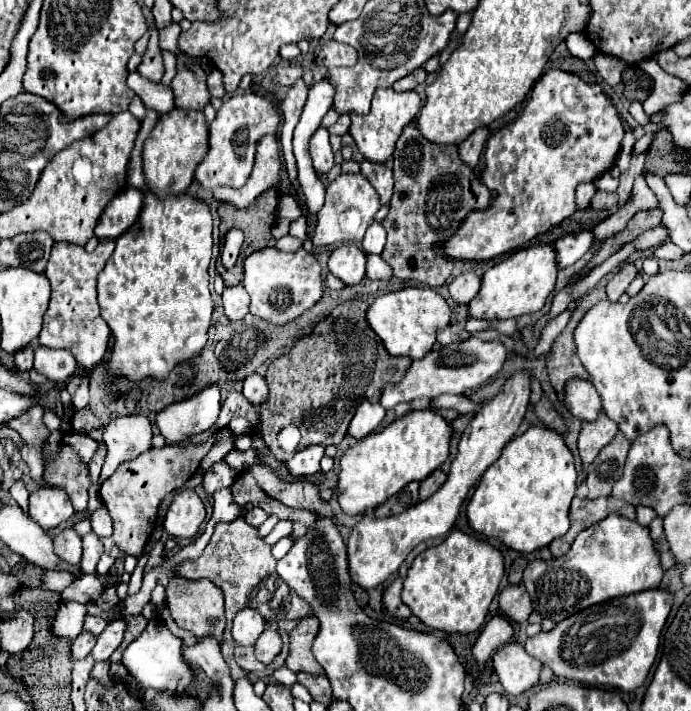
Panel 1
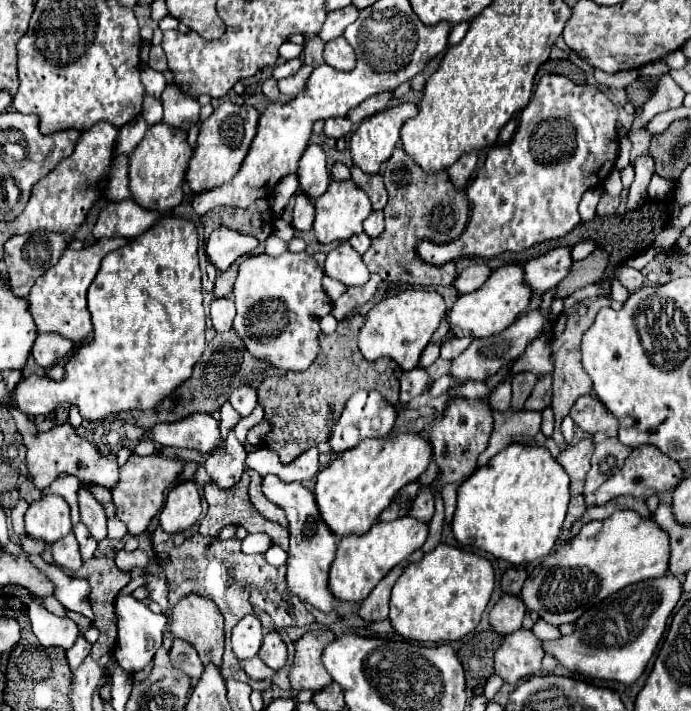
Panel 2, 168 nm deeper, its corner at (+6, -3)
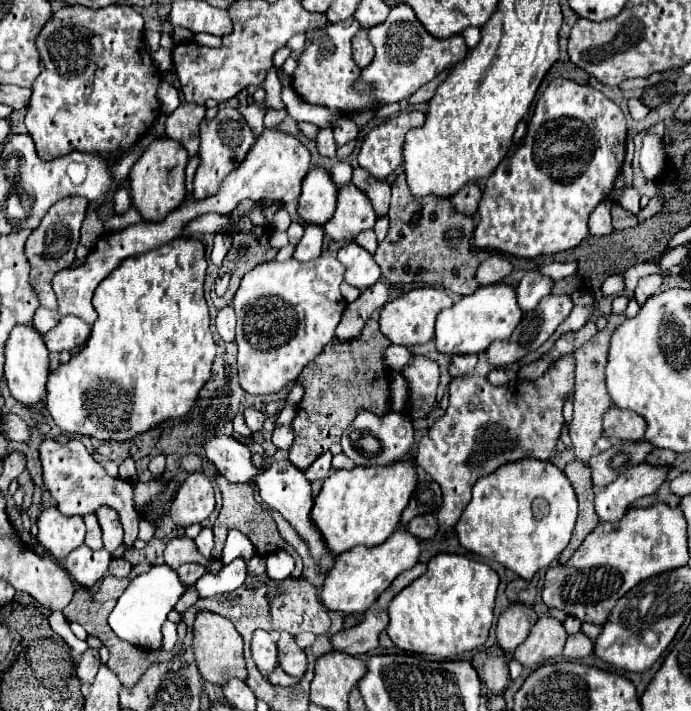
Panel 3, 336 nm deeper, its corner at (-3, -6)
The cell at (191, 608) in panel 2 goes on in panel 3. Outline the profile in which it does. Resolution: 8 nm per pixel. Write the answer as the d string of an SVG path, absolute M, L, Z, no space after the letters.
M199 612L195 620L195 640L193 640L193 650L197 658L197 666L201 676L217 686L227 684L231 678L247 680L247 668L245 668L245 656L243 656L243 638L231 624L231 620L213 614L213 612Z

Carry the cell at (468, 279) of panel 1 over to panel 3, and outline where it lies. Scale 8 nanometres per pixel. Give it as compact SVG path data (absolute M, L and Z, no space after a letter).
M495 254L495 256L489 256L487 260L481 262L475 278L481 286L489 286L489 284L501 282L505 276L511 274L511 270L513 270L513 264L509 262L509 258Z

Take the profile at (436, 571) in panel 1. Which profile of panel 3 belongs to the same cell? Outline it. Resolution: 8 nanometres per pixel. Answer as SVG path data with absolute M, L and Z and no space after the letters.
M437 554L427 566L429 568L423 576L391 600L387 634L403 652L453 660L487 640L493 622L499 576L491 566L459 554Z

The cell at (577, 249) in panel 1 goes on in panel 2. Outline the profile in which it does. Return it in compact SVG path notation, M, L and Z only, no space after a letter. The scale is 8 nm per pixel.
M556 247L540 257L526 261L526 283L534 289L534 293L546 293L550 287L558 285L570 273L572 263L572 249Z

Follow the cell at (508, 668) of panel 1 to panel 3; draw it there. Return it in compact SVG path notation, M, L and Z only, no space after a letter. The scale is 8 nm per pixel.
M543 614L531 628L525 642L519 644L513 658L519 660L525 668L537 668L545 662L557 662L561 660L567 636L569 634L565 632L561 620Z

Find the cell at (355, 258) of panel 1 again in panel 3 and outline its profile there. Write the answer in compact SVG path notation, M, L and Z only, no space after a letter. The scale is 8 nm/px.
M347 242L339 250L337 258L347 268L345 282L355 288L367 288L367 286L375 284L381 276L381 270L379 270L377 262L373 260L373 254L363 252L363 248L359 248L359 244L355 244L355 242Z

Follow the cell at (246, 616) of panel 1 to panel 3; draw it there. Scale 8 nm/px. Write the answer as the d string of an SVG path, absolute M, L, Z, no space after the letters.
M257 630L253 634L251 652L253 652L253 660L255 660L257 668L259 668L259 672L263 672L263 676L271 674L277 668L277 664L279 664L279 660L277 660L277 644L271 638L269 632Z

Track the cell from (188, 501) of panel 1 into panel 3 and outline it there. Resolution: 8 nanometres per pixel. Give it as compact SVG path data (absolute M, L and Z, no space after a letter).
M191 472L171 502L171 518L177 526L203 522L215 508L215 488L207 474Z

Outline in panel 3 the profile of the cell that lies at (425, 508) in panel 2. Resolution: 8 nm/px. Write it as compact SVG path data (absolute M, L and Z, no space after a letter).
M433 514L417 516L417 518L413 518L413 520L407 524L407 532L413 534L415 538L419 538L419 540L433 538L435 532L437 532L437 518L435 518Z

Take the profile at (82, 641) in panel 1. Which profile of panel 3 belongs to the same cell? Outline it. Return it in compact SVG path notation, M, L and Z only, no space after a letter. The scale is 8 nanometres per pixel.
M89 648L77 662L77 676L83 684L93 684L95 680L95 672L99 670L101 666L101 660L99 660L99 650L93 650Z

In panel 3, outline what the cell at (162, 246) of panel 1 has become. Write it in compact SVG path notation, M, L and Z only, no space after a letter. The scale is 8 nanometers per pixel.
M175 238L175 240L171 240L171 244L165 244L161 248L151 250L151 252L145 252L145 254L139 254L139 256L123 260L123 264L119 268L115 268L115 272L111 272L97 286L95 296L93 296L93 306L95 306L99 318L93 324L89 340L81 348L77 348L73 352L69 362L65 362L57 370L53 370L49 374L49 380L47 380L45 404L47 404L47 410L53 416L55 424L63 432L81 434L81 436L89 436L89 438L95 438L95 440L125 442L125 440L133 440L135 436L155 428L157 424L161 424L161 422L165 422L169 418L181 418L181 416L185 416L193 408L199 390L205 386L205 382L211 376L211 364L213 364L215 358L215 342L213 336L211 336L207 302L205 302L205 296L203 296L205 270L207 270L207 262L205 262L205 248L203 248L203 244L199 240L193 240L193 238Z

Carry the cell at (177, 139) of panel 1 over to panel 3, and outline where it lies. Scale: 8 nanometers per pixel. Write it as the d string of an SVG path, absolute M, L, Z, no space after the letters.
M167 136L155 140L143 152L143 156L129 172L131 206L143 216L143 220L159 222L169 212L181 206L181 202L185 200L185 166L187 166L187 150Z

